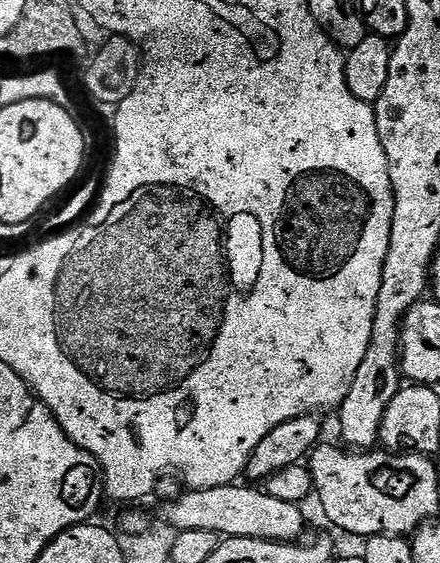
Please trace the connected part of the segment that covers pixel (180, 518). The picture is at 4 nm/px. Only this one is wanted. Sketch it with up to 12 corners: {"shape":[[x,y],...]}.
{"shape":[[246,483],[186,491],[174,531],[298,541],[299,506]]}

